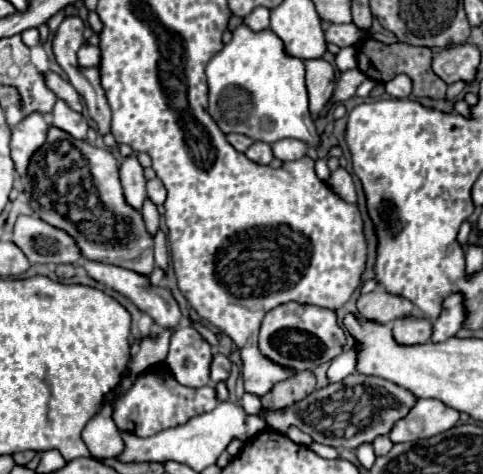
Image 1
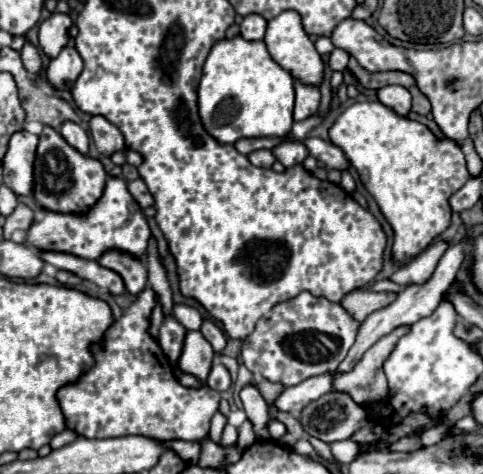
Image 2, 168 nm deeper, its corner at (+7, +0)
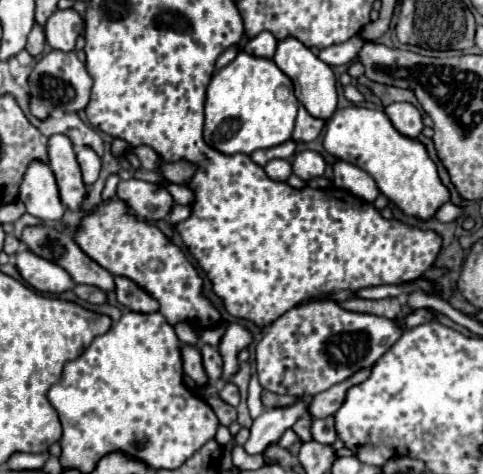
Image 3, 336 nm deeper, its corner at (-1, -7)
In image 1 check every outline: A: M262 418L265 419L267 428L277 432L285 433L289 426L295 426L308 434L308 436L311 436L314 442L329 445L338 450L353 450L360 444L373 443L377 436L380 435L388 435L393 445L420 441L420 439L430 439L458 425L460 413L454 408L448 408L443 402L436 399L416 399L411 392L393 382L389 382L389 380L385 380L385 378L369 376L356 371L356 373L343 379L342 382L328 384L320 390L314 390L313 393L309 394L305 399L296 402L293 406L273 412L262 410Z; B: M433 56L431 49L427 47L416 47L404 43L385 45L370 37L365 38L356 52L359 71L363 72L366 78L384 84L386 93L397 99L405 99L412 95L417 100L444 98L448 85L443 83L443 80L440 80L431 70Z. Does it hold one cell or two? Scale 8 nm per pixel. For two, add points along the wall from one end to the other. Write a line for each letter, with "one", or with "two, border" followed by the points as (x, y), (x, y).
A: two, border (416, 399), (406, 414), (392, 426), (388, 435)
B: two, border (384, 85), (397, 75), (405, 74), (412, 83), (412, 94)

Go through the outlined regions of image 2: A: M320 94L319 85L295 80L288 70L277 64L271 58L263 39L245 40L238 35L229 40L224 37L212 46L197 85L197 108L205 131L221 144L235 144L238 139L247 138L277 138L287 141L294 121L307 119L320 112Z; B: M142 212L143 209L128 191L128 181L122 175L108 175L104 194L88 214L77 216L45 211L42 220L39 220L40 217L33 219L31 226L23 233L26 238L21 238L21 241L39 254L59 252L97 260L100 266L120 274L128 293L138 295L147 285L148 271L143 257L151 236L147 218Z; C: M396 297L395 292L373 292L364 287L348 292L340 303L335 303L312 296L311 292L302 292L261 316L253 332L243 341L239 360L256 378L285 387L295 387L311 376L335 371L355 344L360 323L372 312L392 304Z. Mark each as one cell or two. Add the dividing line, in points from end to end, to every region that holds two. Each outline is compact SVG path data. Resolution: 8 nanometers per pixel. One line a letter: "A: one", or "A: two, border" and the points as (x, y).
A: two, border (295, 80), (293, 82), (294, 105), (292, 108), (294, 120)
B: two, border (97, 259), (104, 251), (112, 248), (126, 251), (142, 259)
C: two, border (340, 303), (349, 313), (359, 323)

